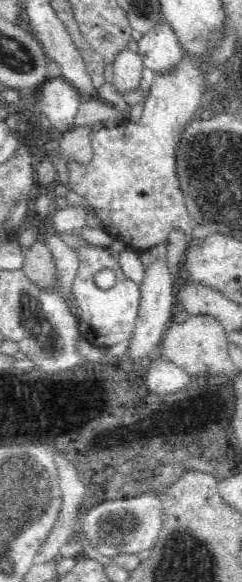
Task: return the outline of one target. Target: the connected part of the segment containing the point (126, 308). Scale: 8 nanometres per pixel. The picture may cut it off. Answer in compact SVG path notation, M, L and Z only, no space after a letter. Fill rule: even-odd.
M86 241L82 247L74 247L74 252L80 258L80 265L78 265L71 291L76 298L76 304L78 304L77 325L81 337L92 346L100 349L108 349L131 339L142 297L141 285L125 276L116 254L108 247L101 247L99 243L92 245ZM102 269L112 269L118 278L116 285L108 291L98 289L92 281L94 275Z

